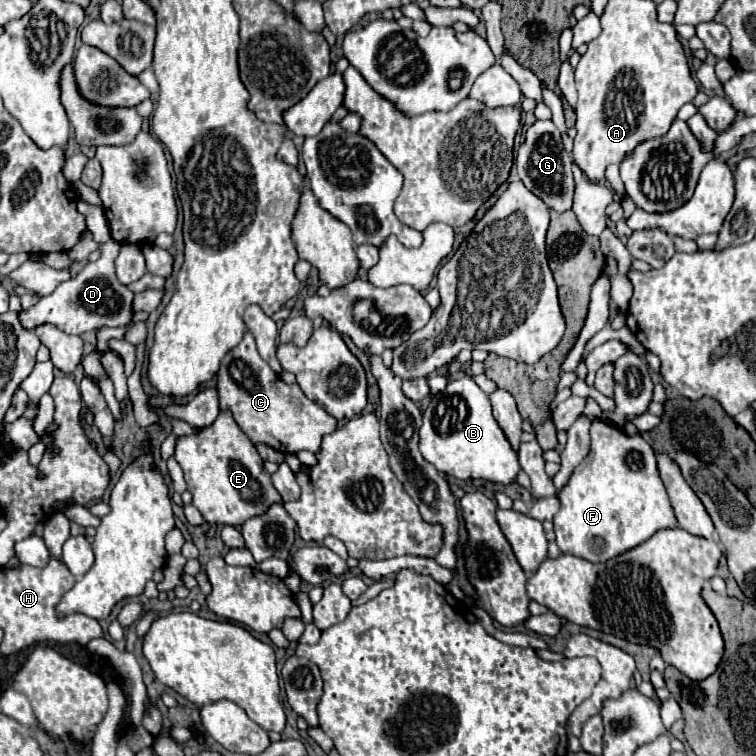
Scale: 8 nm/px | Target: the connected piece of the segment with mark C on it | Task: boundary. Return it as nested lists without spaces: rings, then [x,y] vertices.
[[[245,331],[241,343],[233,347],[221,361],[217,373],[217,393],[221,411],[231,411],[235,423],[253,443],[265,443],[281,453],[297,453],[301,449],[317,451],[321,437],[335,431],[337,421],[319,405],[309,401],[299,385],[285,385],[279,375],[261,359],[255,339]]]

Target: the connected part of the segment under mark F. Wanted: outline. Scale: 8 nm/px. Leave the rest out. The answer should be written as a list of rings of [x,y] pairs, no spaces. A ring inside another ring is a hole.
[[[593,421],[591,423],[591,451],[589,455],[573,469],[567,485],[557,491],[557,499],[561,501],[559,513],[553,517],[557,545],[563,553],[583,557],[591,563],[613,559],[627,549],[637,547],[639,543],[647,541],[653,533],[665,527],[675,527],[675,515],[665,491],[665,485],[659,477],[655,453],[651,445],[641,437],[629,437],[619,427],[607,421]]]

